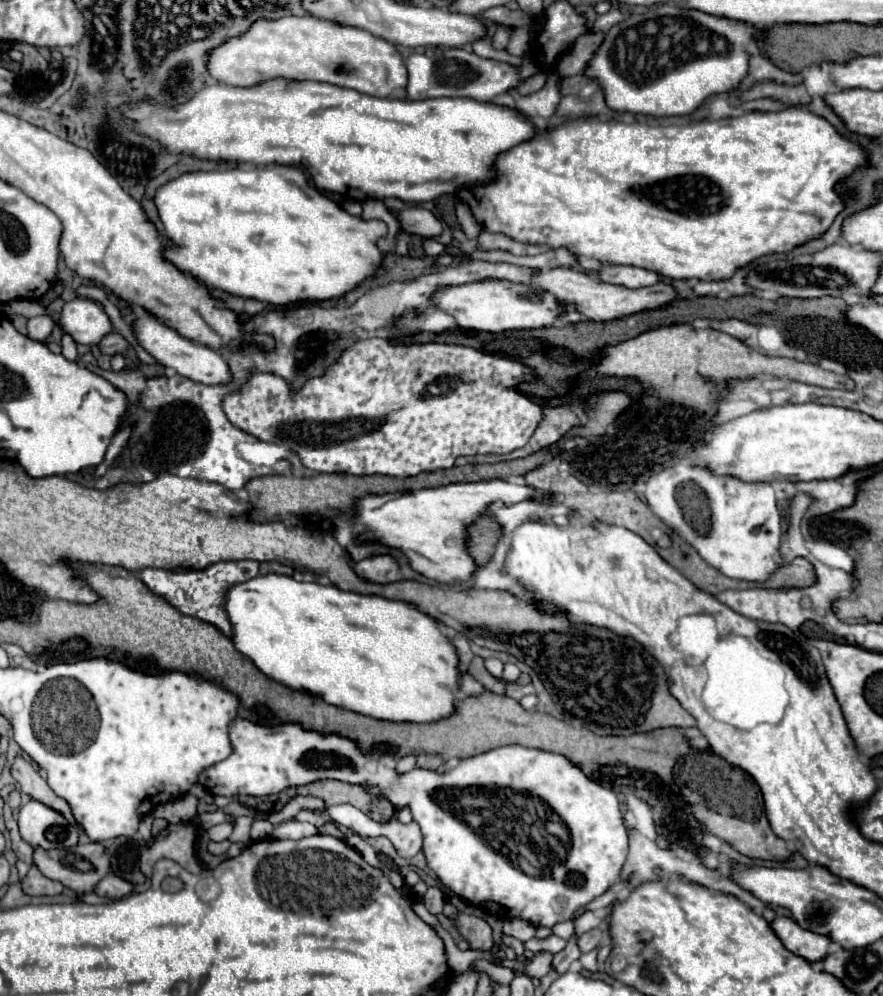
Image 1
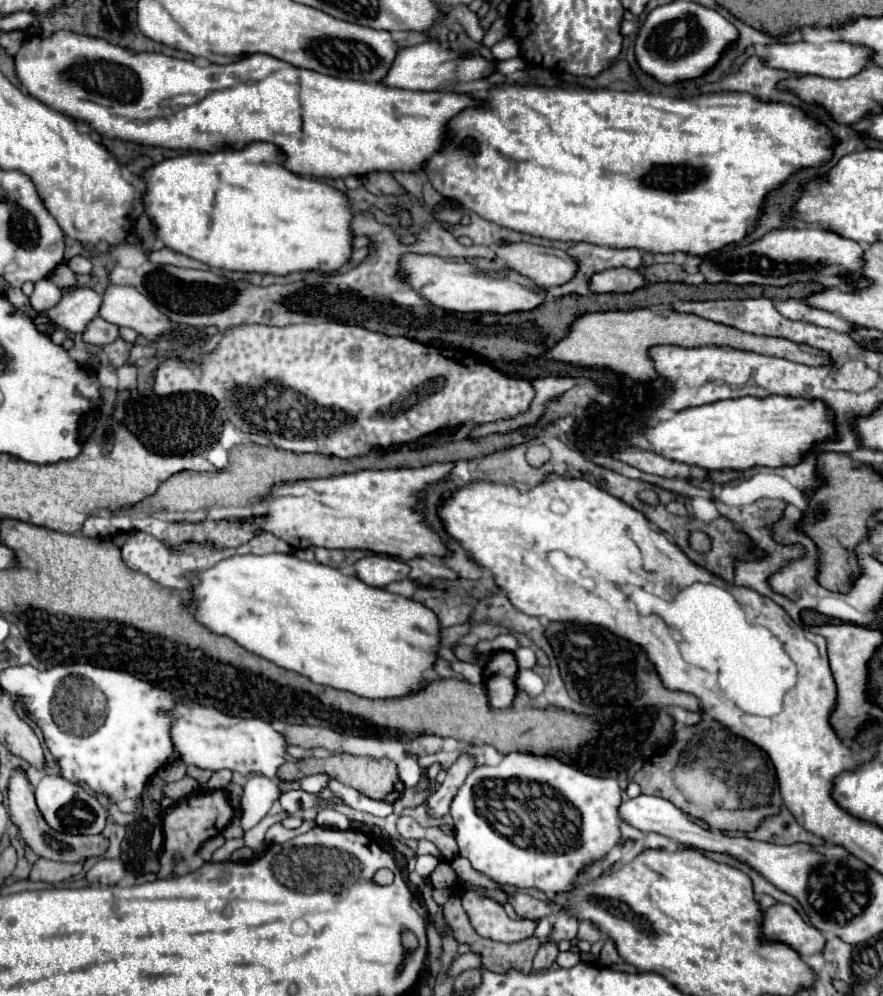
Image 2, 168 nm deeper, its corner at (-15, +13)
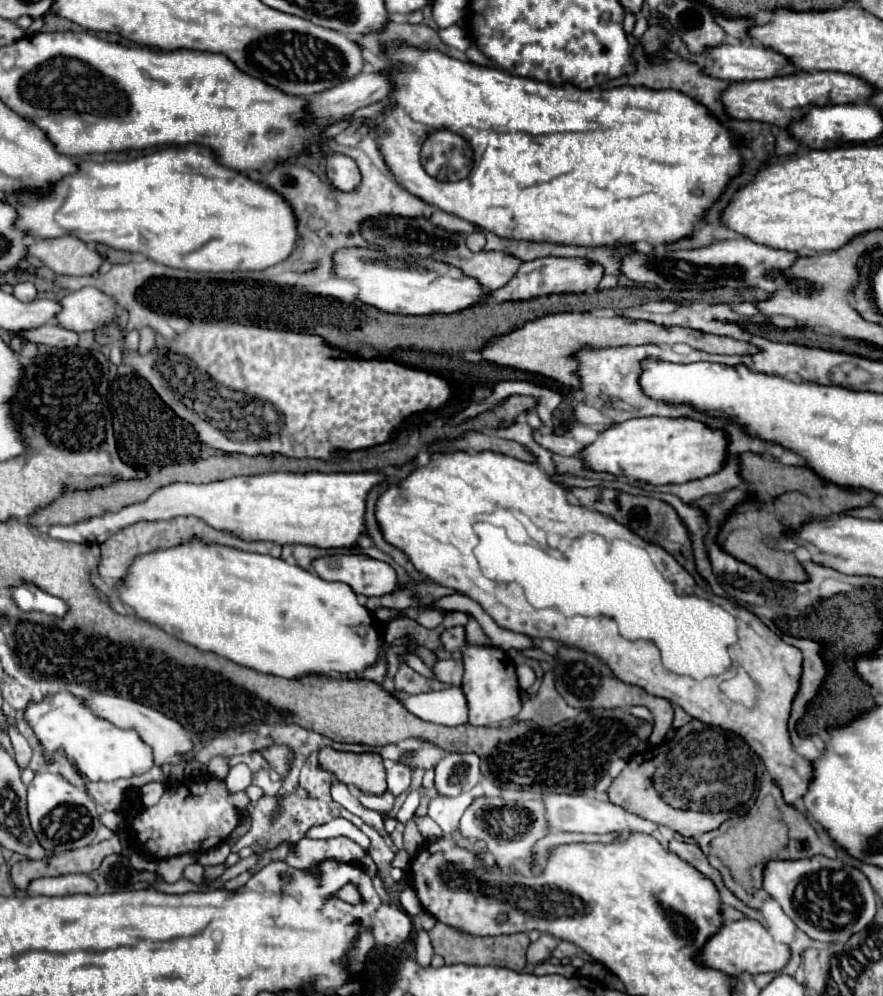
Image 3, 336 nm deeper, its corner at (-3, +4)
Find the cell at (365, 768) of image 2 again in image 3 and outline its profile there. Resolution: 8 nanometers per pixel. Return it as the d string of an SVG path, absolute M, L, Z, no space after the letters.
M321 748L319 762L325 770L331 770L343 784L355 784L367 794L385 792L385 766L383 758L375 752L339 752L333 748Z

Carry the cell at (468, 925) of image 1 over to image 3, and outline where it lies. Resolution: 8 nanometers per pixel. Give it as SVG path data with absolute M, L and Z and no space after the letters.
M437 922L433 926L433 930L429 930L429 936L431 936L431 944L435 948L435 954L443 956L445 964L477 964L477 966L503 966L503 968L511 968L515 972L521 972L527 962L525 962L525 952L527 952L527 946L529 946L529 938L525 932L519 932L519 934L511 934L511 936L497 936L497 938L491 938L491 936L471 936L467 932L461 932L457 928L451 928L447 924L441 924Z

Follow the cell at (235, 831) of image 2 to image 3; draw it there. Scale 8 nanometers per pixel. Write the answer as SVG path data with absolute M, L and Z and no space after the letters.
M223 842L223 844L219 844L219 846L215 846L215 848L207 850L207 852L203 852L201 856L197 856L197 864L201 864L201 866L215 866L215 864L223 864L223 862L227 860L229 852L231 852L229 844L225 844L225 842Z

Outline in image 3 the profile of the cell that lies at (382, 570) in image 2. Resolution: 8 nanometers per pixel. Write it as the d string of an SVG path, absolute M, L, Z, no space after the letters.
M329 554L313 560L313 570L319 578L343 582L355 594L385 596L395 590L397 574L381 560L365 554Z

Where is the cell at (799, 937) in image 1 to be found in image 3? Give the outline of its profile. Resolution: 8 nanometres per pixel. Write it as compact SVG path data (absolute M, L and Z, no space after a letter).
M739 920L739 922L723 922L719 932L707 938L707 942L695 954L695 962L713 970L719 970L731 978L739 978L741 974L765 974L779 972L789 960L789 946L781 942L773 942L771 934L757 920Z

